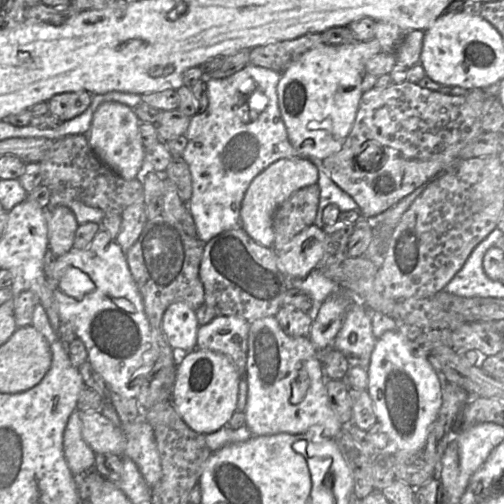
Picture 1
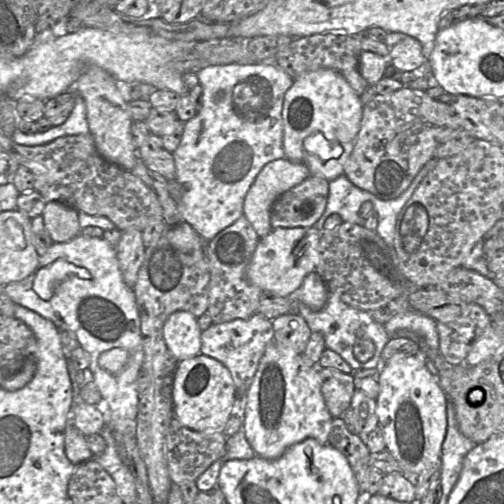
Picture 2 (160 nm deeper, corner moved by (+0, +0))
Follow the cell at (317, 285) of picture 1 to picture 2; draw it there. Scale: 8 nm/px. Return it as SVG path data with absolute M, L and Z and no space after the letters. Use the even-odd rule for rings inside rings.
M333 292L328 293L325 307L319 311L313 311L299 300L291 300L296 305L296 311L307 322L310 330L323 335L325 346L338 353L352 368L353 371L359 369L377 368L380 371L381 353L390 339L384 325L380 324L371 317L368 311L354 308L344 303L338 295ZM363 330L375 345L374 356L367 362L359 362L353 354L354 345L357 340L357 331Z

